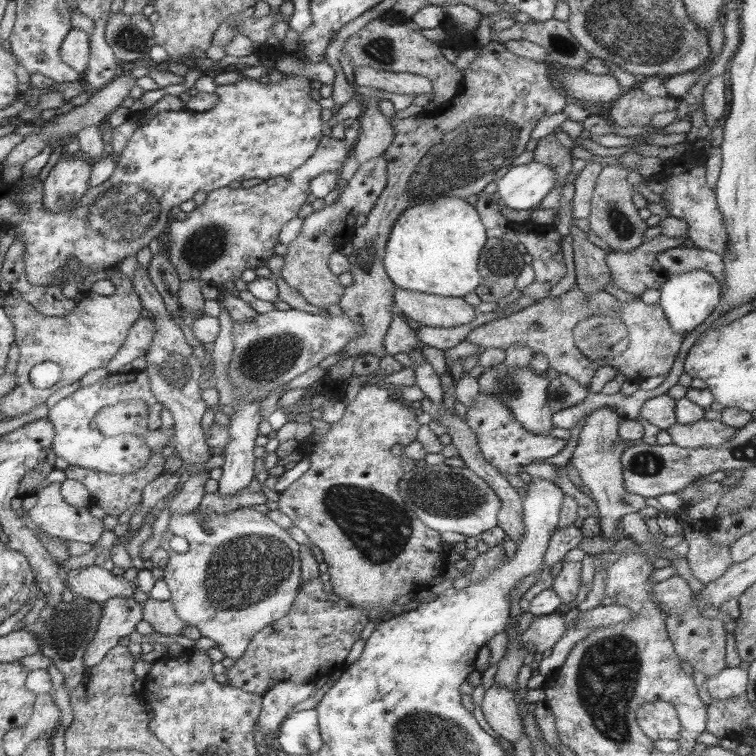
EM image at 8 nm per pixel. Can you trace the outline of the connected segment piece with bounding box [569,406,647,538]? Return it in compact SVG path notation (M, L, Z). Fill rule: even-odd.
M599 406L593 412L589 412L587 416L583 416L583 424L581 430L577 434L577 446L573 450L573 458L571 458L571 466L577 470L583 486L591 492L593 502L597 504L597 512L599 512L599 532L603 534L603 538L613 536L615 528L615 520L623 518L625 514L631 512L639 512L643 510L647 504L647 498L635 492L625 490L625 478L623 478L623 466L621 466L621 454L629 448L629 440L619 436L619 424L621 424L621 416L617 412L611 410L611 406Z

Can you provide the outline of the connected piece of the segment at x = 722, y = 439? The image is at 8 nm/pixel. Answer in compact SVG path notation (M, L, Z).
M695 420L693 424L673 424L667 428L671 442L679 448L711 448L721 446L737 432L721 420Z

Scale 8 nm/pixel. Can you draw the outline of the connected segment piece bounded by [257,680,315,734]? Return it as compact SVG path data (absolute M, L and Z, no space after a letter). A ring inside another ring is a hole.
M287 680L281 684L273 684L269 692L261 696L263 712L261 712L261 720L257 720L259 730L263 734L277 732L277 728L285 724L285 716L289 714L289 710L315 690L313 684L315 684L313 680L303 680L303 682Z

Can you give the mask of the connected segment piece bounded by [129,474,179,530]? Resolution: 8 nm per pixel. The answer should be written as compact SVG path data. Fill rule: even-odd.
M161 474L157 480L151 480L143 490L141 490L141 508L131 516L129 520L129 530L137 530L143 522L143 516L155 508L165 496L169 496L179 482L179 474Z

